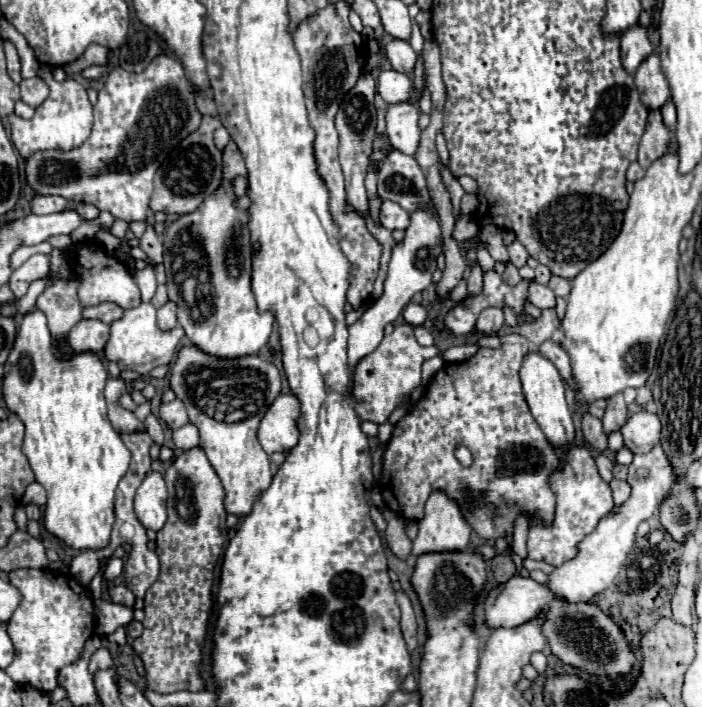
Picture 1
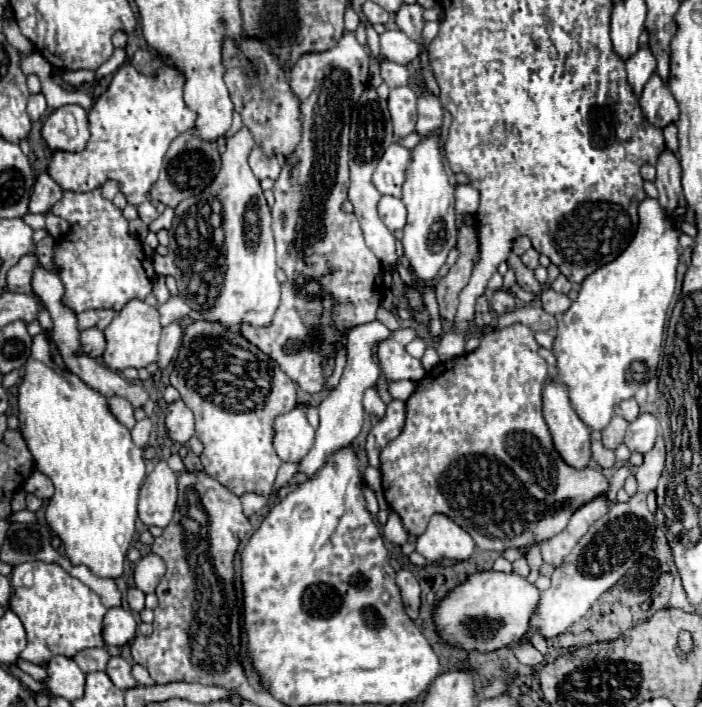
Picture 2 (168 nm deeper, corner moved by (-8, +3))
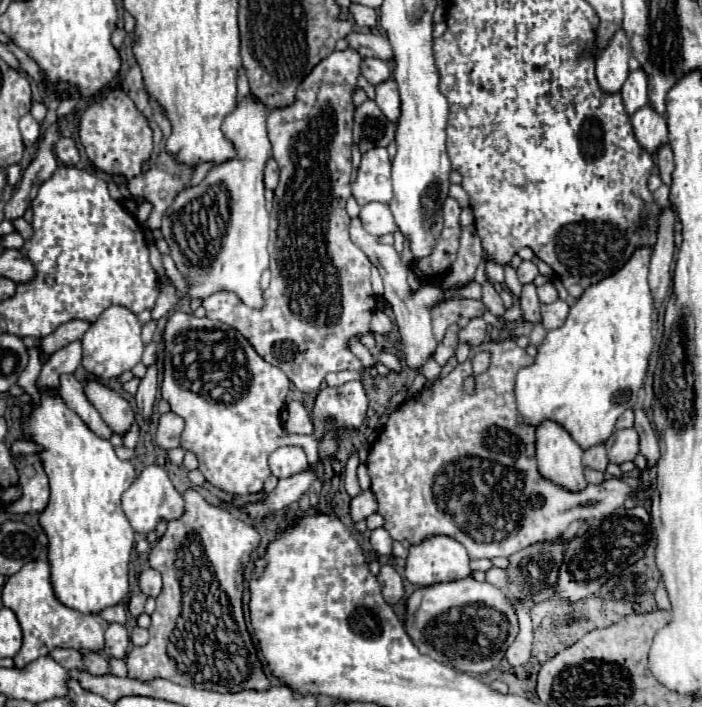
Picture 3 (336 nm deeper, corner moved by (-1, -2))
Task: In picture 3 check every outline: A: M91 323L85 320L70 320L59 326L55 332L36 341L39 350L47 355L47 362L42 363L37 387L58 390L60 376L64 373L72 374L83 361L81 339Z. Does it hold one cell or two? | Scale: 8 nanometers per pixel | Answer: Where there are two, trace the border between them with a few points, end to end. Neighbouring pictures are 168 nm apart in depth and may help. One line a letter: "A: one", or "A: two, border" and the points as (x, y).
A: two, border (80, 341), (78, 339), (71, 341), (48, 357)

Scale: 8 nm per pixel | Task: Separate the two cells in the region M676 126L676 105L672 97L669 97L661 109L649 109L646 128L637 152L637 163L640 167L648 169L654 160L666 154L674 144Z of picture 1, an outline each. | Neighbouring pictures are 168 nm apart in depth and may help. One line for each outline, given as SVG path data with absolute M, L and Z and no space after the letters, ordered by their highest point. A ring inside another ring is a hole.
M669 97L669 100L662 106L662 108L660 109L660 113L662 114L664 124L666 124L669 130L671 130L674 134L677 126L677 113L676 105L674 105L672 97Z
M649 109L646 128L642 134L637 152L637 163L643 169L666 154L675 141L674 134L664 124L660 109Z

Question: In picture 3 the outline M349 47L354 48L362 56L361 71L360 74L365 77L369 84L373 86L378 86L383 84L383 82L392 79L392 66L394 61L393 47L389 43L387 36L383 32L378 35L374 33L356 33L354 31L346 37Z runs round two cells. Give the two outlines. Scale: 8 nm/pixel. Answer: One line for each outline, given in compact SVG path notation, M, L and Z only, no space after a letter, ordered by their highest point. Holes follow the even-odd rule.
M352 31L346 38L349 47L357 50L362 58L379 58L382 62L393 64L393 47L383 32L376 35L374 33L356 33Z
M362 58L360 68L360 74L375 87L392 79L391 64L382 62L379 58Z

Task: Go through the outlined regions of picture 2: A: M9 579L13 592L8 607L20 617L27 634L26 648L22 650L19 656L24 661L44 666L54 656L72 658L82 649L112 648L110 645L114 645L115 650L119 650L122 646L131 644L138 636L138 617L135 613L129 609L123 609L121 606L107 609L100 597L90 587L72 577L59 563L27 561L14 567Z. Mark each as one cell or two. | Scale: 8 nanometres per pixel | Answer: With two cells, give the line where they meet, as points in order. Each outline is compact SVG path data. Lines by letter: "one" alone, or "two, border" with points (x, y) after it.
A: two, border (107, 609), (102, 619), (102, 638), (106, 646)

